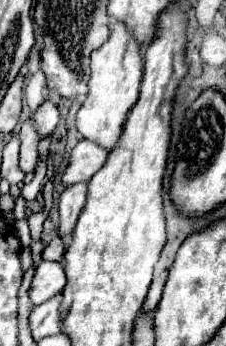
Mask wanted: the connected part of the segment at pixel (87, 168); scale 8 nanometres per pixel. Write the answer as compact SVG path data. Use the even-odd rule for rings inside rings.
M81 139L71 151L69 165L63 173L63 183L73 185L79 181L89 181L107 161L109 151L101 149L95 141Z

